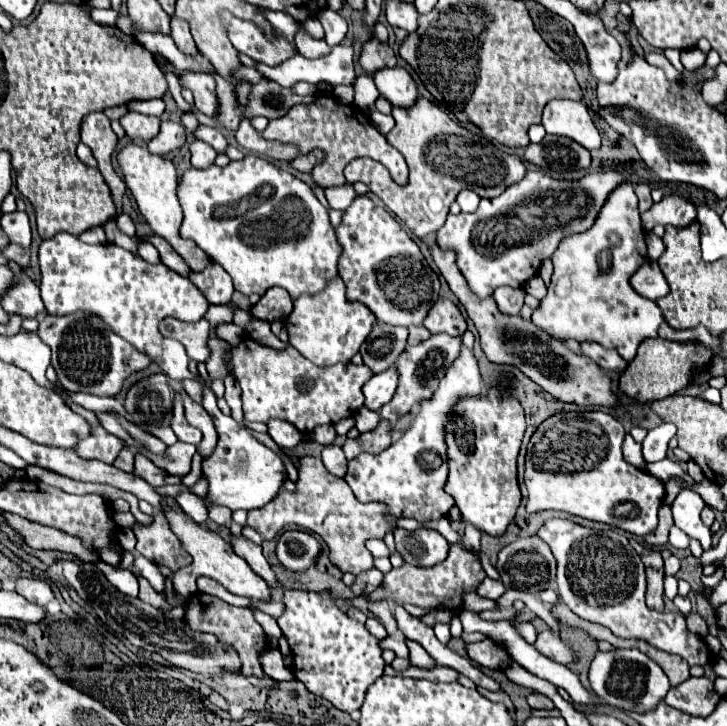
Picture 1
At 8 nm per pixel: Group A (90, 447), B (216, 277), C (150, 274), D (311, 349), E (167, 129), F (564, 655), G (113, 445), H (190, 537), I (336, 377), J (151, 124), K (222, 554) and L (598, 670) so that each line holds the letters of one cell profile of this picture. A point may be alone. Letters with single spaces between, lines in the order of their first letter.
A G
B
C
D
E
F
H K
I
J
L

